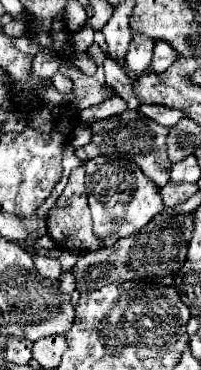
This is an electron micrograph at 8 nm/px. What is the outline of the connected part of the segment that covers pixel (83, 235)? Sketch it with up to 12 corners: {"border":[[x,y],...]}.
{"border":[[73,168],[49,210],[59,248],[97,250],[83,176]]}

